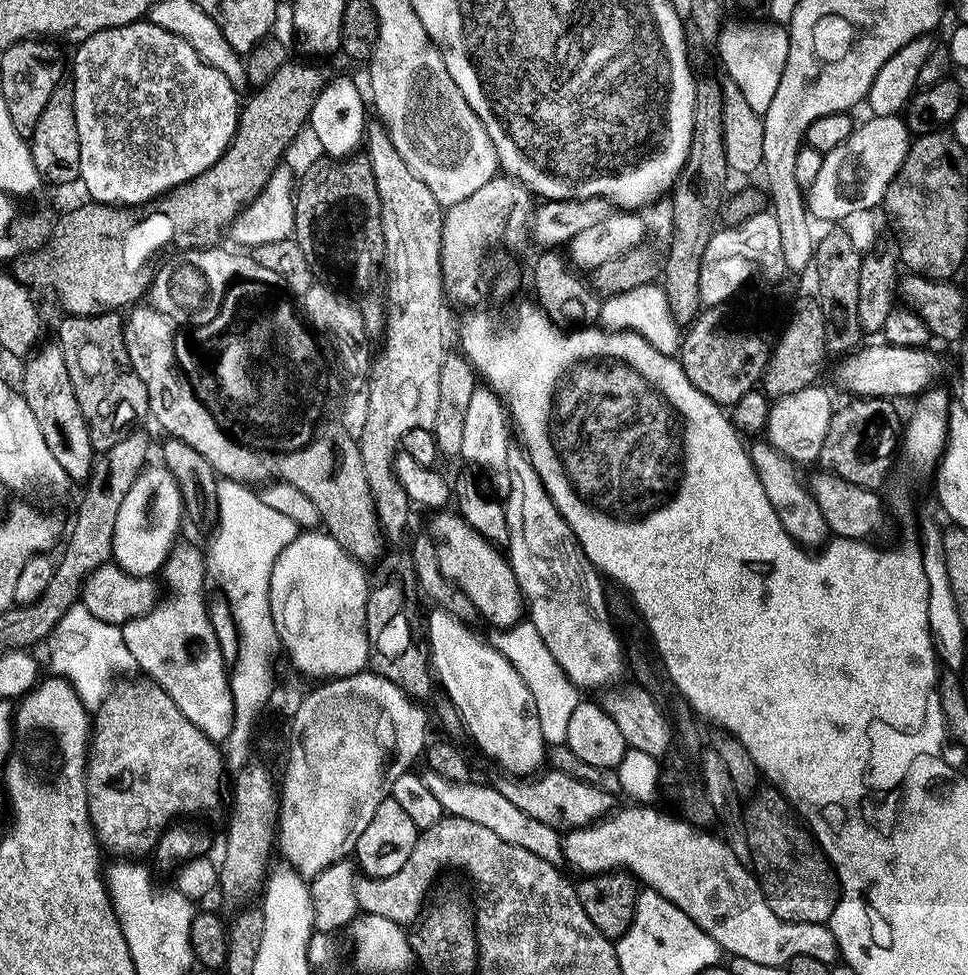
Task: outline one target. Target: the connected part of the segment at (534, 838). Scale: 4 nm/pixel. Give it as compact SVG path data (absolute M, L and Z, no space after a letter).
M430 770L423 773L423 778L426 786L430 786L430 792L434 794L434 798L438 798L445 814L466 818L466 822L486 826L486 830L498 834L498 838L510 842L510 846L522 846L522 850L530 850L530 854L538 854L538 858L551 864L559 865L565 859L561 833L555 828L551 828L549 824L543 824L538 818L532 818L530 814L518 810L518 806L514 806L514 802L510 802L491 783L446 782L446 778L442 778Z

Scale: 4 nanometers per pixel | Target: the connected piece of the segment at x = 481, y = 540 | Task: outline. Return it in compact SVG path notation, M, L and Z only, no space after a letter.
M439 513L433 522L430 534L436 542L439 566L474 603L477 615L496 630L516 627L526 614L526 601L511 561L491 542L480 535L457 513Z

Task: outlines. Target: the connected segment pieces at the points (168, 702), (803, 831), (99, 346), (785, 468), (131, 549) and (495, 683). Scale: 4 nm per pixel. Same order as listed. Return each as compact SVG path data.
M153 682L146 684L124 684L115 689L109 696L107 702L101 706L99 712L94 716L94 735L90 745L90 755L88 758L88 805L90 806L90 818L92 825L96 828L96 836L105 849L117 852L120 858L144 858L142 856L155 853L162 838L168 828L175 825L181 818L179 816L200 816L203 812L212 812L220 804L220 791L224 788L224 776L226 777L225 753L221 745L212 741L198 728L190 722L182 710L175 705L170 694Z
M761 791L754 800L756 809L753 810L752 816L760 829L752 836L752 860L750 859L751 867L766 894L766 902L770 902L770 910L774 910L774 914L778 914L778 918L786 922L827 925L840 904L840 882L836 878L836 870L828 857L820 851L820 845L816 843L811 831L802 826L792 805L779 791L768 791L772 792Z
M114 312L104 316L68 316L60 324L58 343L64 351L66 370L70 370L70 382L74 382L78 406L82 406L92 445L98 454L110 452L126 437L128 424L140 416L139 406L132 404L136 400L132 391L138 384L124 341L124 320Z
M767 442L751 445L750 455L752 464L760 475L762 486L766 490L766 498L770 498L770 502L775 506L786 532L804 548L816 550L823 547L831 537L831 529L812 494L811 487L805 481L804 484L800 481L801 469Z
M148 466L134 482L126 502L119 511L114 529L112 560L132 576L152 578L164 569L168 557L178 544L176 535L186 515L182 490L169 468Z
M439 610L433 611L433 616L428 620L428 644L427 647L430 649L430 661L434 669L435 677L438 679L438 684L444 687L443 695L447 699L451 700L452 705L460 712L460 716L464 720L464 728L466 732L472 735L472 740L497 764L500 768L505 768L507 775L512 778L532 778L537 775L545 767L544 759L547 758L548 752L550 753L550 745L544 740L542 734L542 722L538 718L538 710L536 709L536 703L534 702L534 694L530 694L530 690L526 686L526 682L522 682L522 674L518 674L518 670L514 670L514 666L509 662L508 659L491 643L488 644L479 636L478 633L472 629L465 621L458 619L456 616L451 616L449 612L441 612Z

